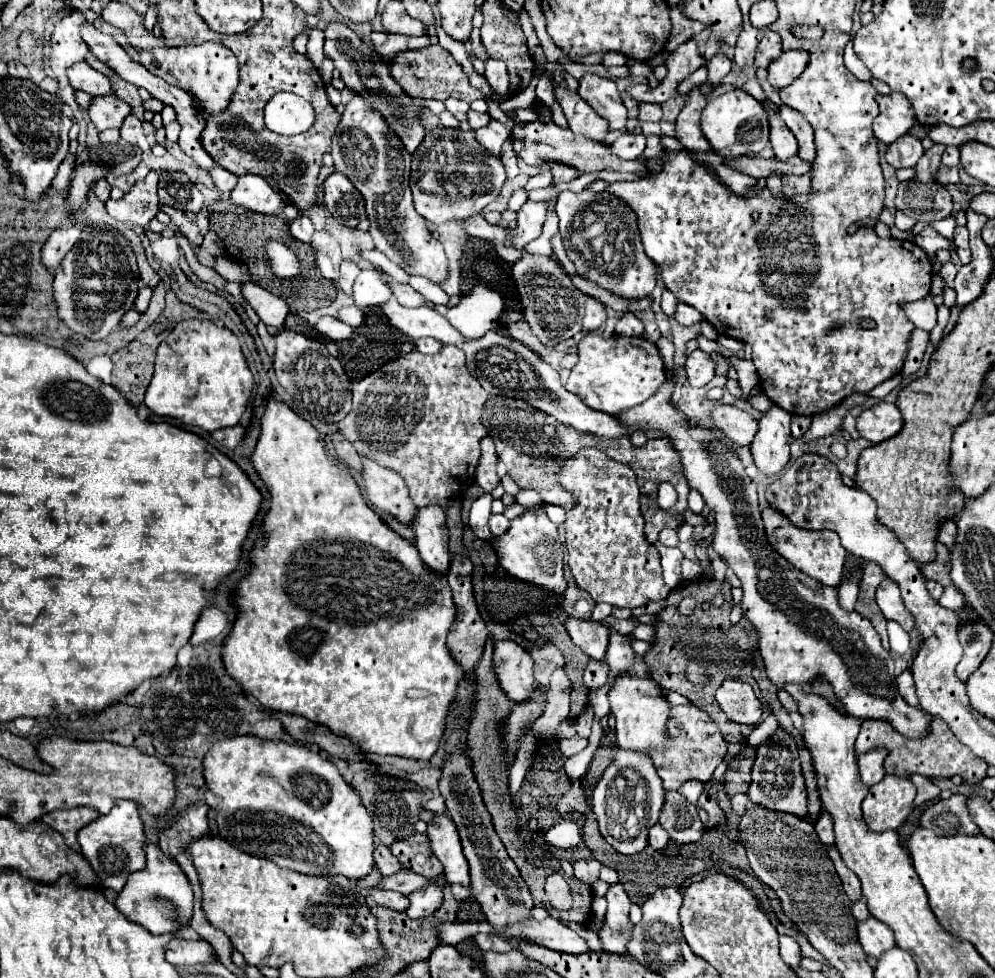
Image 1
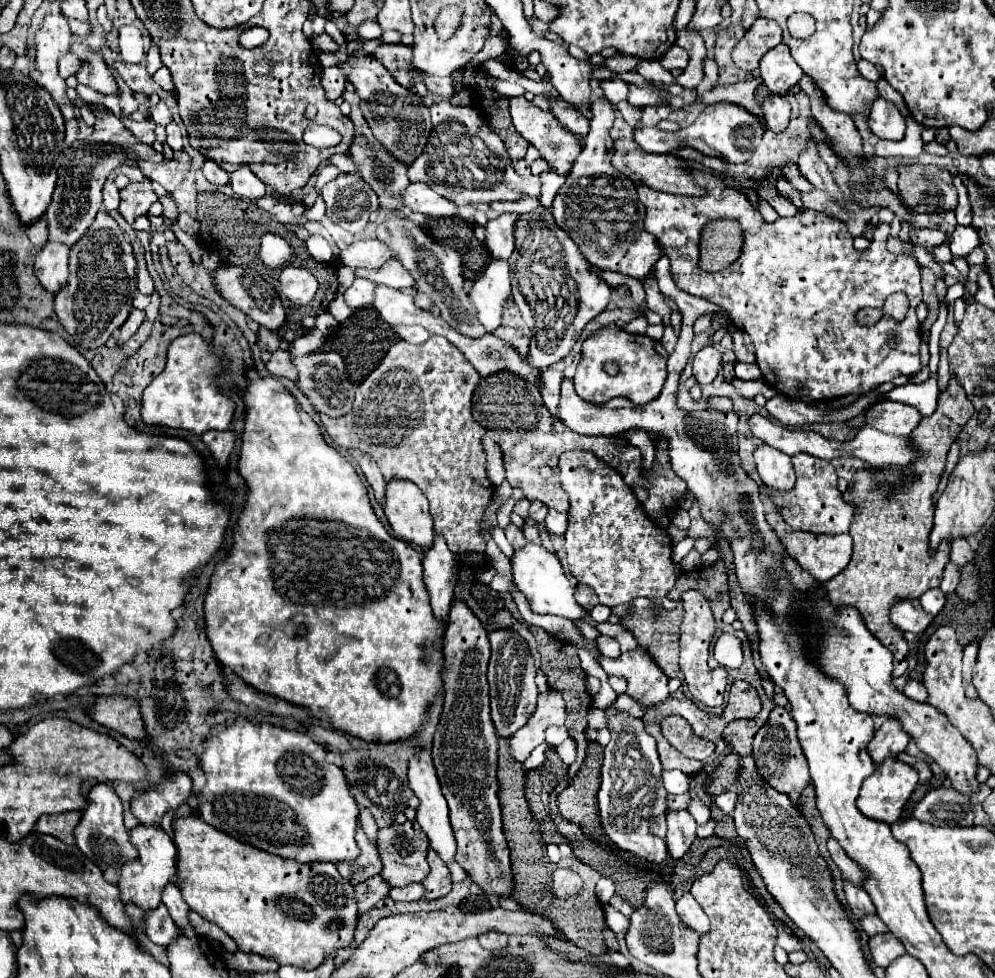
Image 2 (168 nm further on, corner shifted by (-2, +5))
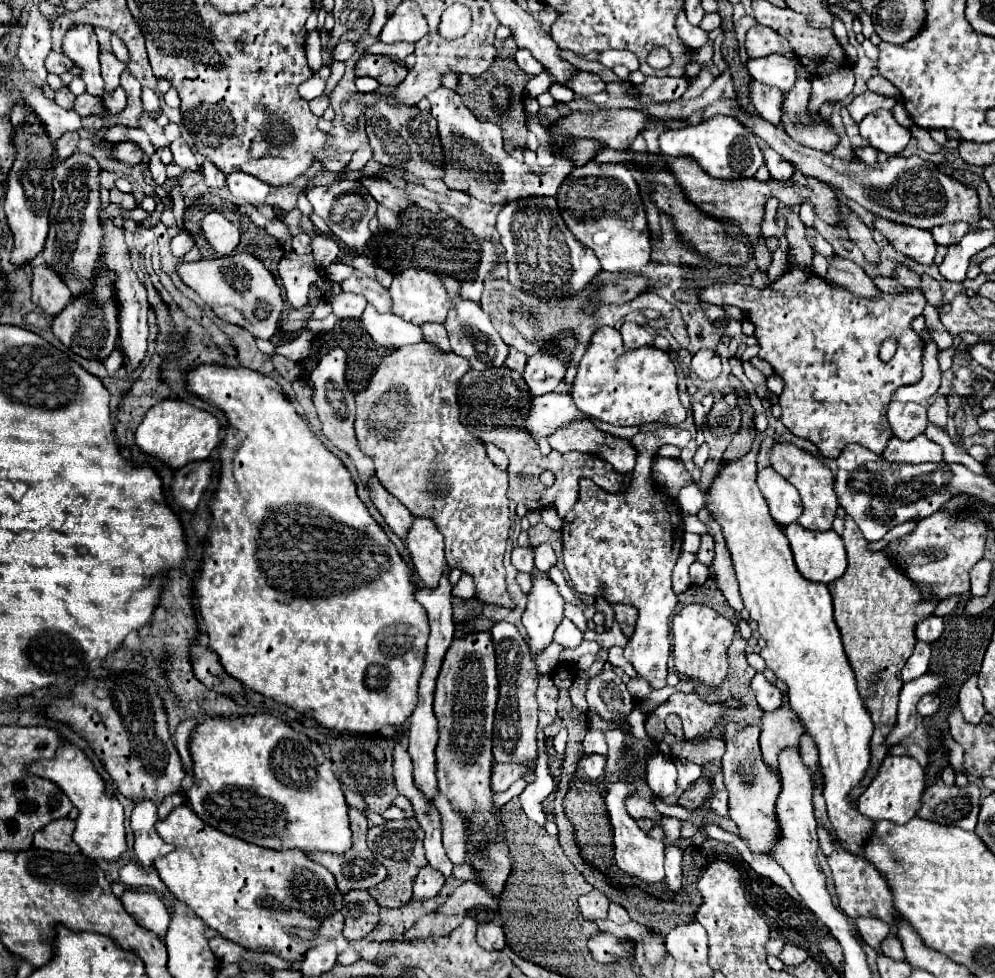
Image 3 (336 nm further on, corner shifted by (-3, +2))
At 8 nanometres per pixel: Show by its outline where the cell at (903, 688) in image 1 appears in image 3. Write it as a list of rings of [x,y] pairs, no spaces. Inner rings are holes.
[[[927,694],[927,696],[923,696],[923,698],[919,700],[919,704],[917,704],[917,712],[919,712],[921,716],[933,716],[933,714],[939,710],[939,704],[941,704],[939,696],[935,696],[935,694]]]

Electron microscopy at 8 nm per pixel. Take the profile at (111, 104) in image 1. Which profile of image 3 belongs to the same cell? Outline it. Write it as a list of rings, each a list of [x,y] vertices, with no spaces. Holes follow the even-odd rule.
[[[75,22],[63,36],[61,50],[77,66],[81,66],[81,80],[87,86],[87,92],[93,96],[103,96],[105,82],[101,78],[99,66],[99,42],[91,24]]]

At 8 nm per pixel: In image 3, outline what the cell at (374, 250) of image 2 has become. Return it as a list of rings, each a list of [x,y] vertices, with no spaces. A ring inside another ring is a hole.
[[[317,236],[311,240],[311,248],[313,248],[313,258],[315,264],[325,268],[329,266],[333,260],[337,260],[339,256],[339,246],[335,244],[335,240],[331,236]]]

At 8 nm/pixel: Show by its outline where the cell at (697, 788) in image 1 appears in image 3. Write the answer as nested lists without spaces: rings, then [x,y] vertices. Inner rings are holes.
[[[655,754],[647,760],[647,772],[645,772],[647,786],[653,794],[659,798],[665,798],[677,790],[677,770],[673,760],[667,760],[663,754]]]

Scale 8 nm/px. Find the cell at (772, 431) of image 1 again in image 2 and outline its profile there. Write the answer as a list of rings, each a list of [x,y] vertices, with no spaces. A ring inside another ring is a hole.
[[[764,443],[756,447],[754,463],[764,485],[780,491],[788,491],[794,487],[794,465],[790,465],[790,457],[786,453]]]

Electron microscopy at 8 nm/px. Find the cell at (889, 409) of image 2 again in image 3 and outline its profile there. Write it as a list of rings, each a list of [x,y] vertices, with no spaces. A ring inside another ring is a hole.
[[[891,402],[887,420],[899,440],[911,440],[927,428],[927,408],[915,402]]]

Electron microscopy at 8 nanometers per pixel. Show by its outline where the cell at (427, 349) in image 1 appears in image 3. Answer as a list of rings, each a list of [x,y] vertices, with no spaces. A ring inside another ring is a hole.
[[[367,304],[361,314],[361,324],[369,332],[369,336],[383,348],[401,348],[407,344],[423,342],[421,328],[387,312],[381,314],[373,308],[373,304]]]

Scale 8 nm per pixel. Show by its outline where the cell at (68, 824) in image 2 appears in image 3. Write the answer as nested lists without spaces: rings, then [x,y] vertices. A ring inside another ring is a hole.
[[[61,818],[55,822],[49,822],[41,830],[35,832],[33,846],[41,850],[51,850],[51,852],[79,852],[79,846],[73,842],[71,834],[75,830],[75,822],[69,818]]]

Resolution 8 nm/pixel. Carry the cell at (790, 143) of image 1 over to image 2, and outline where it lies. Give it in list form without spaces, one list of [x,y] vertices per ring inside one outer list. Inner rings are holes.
[[[770,95],[766,97],[766,101],[762,103],[762,111],[764,111],[764,119],[766,119],[766,127],[774,133],[782,133],[788,127],[788,119],[790,119],[790,103],[780,97],[780,95]]]

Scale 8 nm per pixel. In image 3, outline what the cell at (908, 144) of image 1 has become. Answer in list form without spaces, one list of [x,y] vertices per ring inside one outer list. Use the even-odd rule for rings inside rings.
[[[863,146],[863,148],[853,148],[853,154],[859,158],[859,160],[863,160],[863,162],[877,162],[877,150],[875,148],[871,148],[871,146]]]

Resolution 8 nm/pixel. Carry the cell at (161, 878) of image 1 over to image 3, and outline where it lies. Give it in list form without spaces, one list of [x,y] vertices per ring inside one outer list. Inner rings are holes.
[[[139,800],[131,814],[131,828],[135,834],[135,858],[147,868],[153,868],[153,860],[157,856],[169,854],[171,844],[163,842],[155,830],[157,822],[157,806],[151,800]]]

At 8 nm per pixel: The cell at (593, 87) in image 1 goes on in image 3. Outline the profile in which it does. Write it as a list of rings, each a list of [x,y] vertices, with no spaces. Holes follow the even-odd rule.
[[[591,160],[585,166],[573,168],[571,176],[567,176],[567,180],[563,180],[559,186],[557,202],[567,228],[579,242],[595,252],[603,270],[641,272],[649,264],[651,234],[645,206],[639,194],[639,186],[627,166],[597,164]]]

